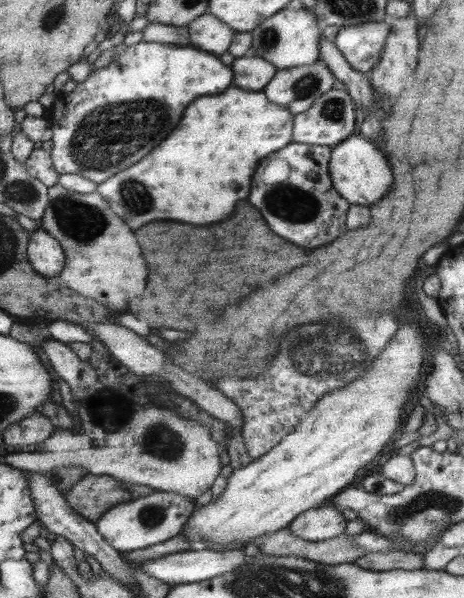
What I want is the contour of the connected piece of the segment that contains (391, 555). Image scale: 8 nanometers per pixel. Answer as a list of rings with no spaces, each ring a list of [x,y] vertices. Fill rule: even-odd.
[[[387,550],[384,552],[366,552],[363,557],[355,559],[357,566],[369,571],[391,571],[392,569],[416,570],[423,569],[424,554],[405,552],[401,550]]]

